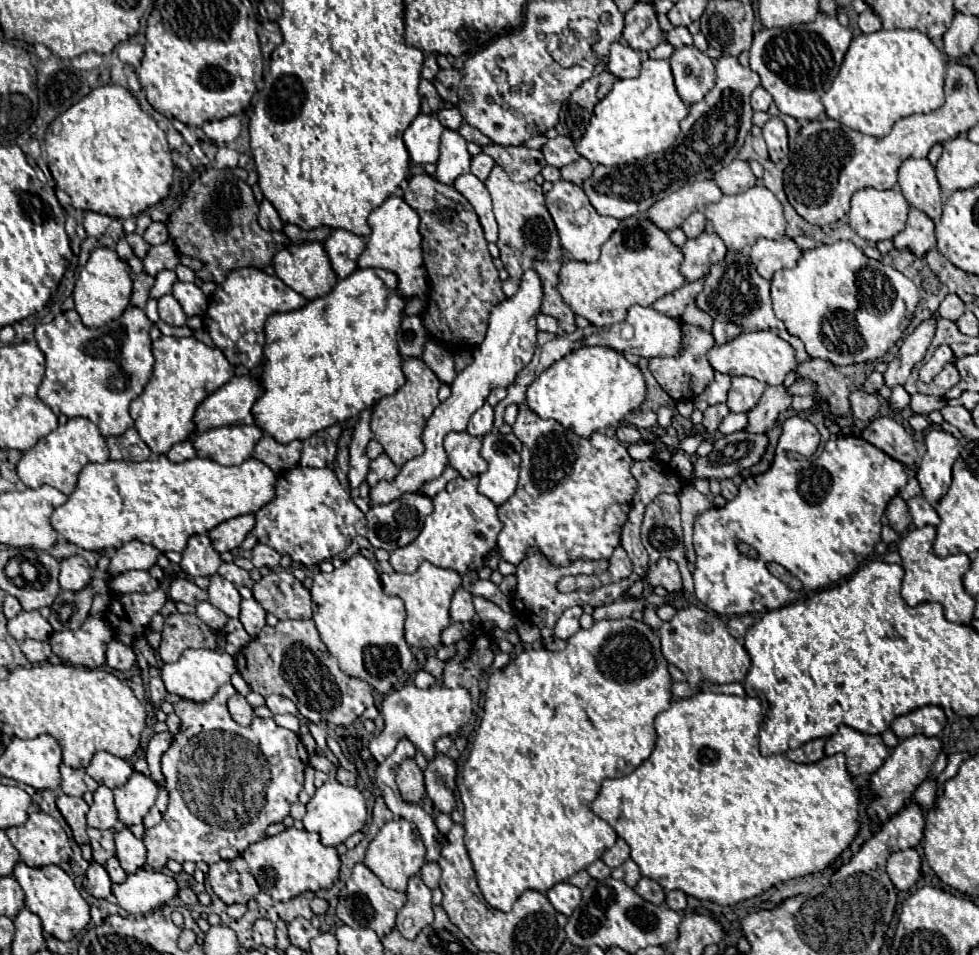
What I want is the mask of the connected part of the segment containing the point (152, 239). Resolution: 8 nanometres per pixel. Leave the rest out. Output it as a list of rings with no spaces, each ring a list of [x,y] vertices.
[[[152,223],[146,233],[144,233],[144,239],[150,243],[150,245],[160,245],[160,243],[166,243],[170,239],[170,233],[166,229],[164,223]]]

